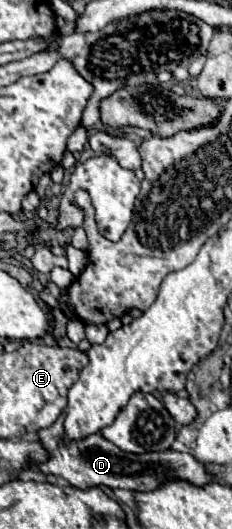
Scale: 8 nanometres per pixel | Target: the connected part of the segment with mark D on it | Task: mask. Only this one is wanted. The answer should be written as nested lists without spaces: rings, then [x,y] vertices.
[[[64,414],[50,428],[44,428],[38,432],[40,442],[48,450],[50,458],[44,464],[30,466],[30,468],[40,470],[44,474],[60,476],[80,490],[94,488],[94,486],[108,486],[112,490],[114,488],[130,488],[136,492],[150,492],[170,480],[186,480],[194,486],[206,486],[214,480],[214,476],[206,470],[206,466],[202,462],[198,462],[188,452],[164,450],[164,452],[128,454],[128,452],[122,452],[112,442],[108,442],[106,438],[102,438],[102,434],[90,434],[84,440],[64,444],[62,442],[62,422],[64,422]]]

